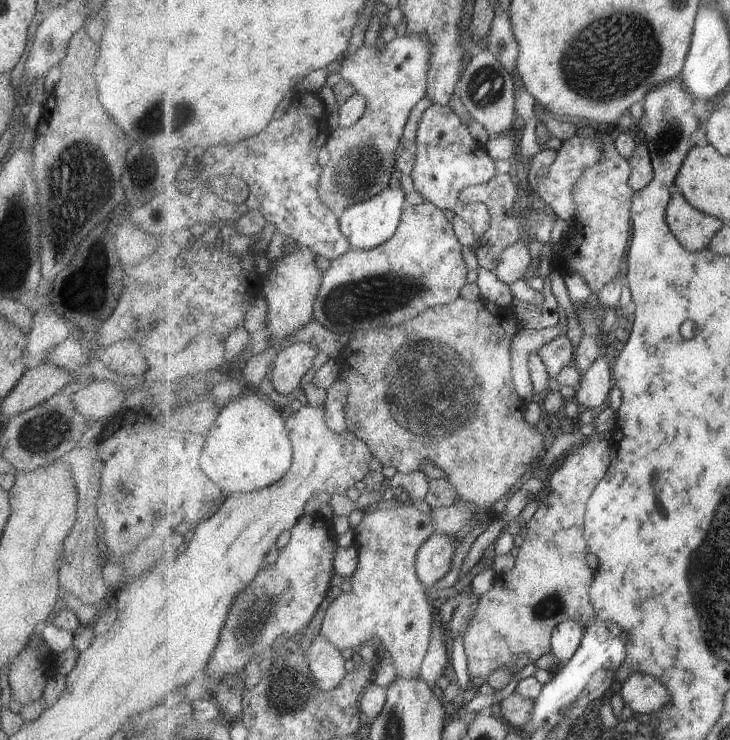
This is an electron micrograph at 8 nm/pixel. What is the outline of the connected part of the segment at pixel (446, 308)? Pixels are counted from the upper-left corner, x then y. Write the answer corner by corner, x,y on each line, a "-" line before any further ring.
459,297
449,304
428,308
415,320
399,324
395,328
391,326
377,327
368,331
350,333
350,340
339,354
341,355
339,362
343,362
343,373
339,377
347,380
350,388
346,412
347,428
354,431
360,439
365,440
372,448
374,456
385,467
393,466
397,472
412,473
425,469
425,463
431,462
447,474
448,479
454,483
459,496
473,502
481,509
491,510
492,504
495,504
499,498
503,498
505,494
511,492
527,478
531,469
538,462
539,452
545,446
543,434
525,418
524,407
526,402
519,396
514,381
511,347
518,336
518,332
523,328
524,326
515,311
508,306
500,307
484,298
478,301
470,301

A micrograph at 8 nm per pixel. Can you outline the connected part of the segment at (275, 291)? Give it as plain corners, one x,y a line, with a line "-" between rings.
303,247
300,251
293,251
279,260
274,268
270,268
262,293
268,302
268,328
273,341
271,345
287,338
313,318
314,304
324,277
324,272
320,272
315,258
317,253
312,248

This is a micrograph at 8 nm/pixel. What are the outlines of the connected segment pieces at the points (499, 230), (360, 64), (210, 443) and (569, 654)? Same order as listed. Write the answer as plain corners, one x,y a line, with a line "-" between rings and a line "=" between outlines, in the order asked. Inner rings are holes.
497,172
489,182
467,187
460,195
461,204
463,205
482,202
489,208
491,226
479,238
475,253
479,266
487,269
491,273
500,265
502,252
517,241
524,239
525,236
523,228
520,226
515,214
513,214
517,192
519,192
519,187
517,182
513,180
513,176
508,173
=
405,35
401,38
394,38
383,46
362,45
354,52
347,54
345,61
337,71
342,79
352,82
358,92
366,98
365,114
355,124
347,128
339,126
332,130
331,140
327,141
330,159
322,170
318,193
321,200
335,210
337,215
341,215
351,205
381,194
389,186
391,177
397,175
395,172
397,158
395,156
397,156
397,148
401,144
399,140
403,138
411,108
427,95
431,55
430,41
422,37
415,38
=
253,388
222,405
209,436
206,436
201,464
226,496
268,487
290,471
294,463
294,444
279,411
=
567,619
554,628
551,654
558,659
558,664
551,667
551,671
557,672
563,664
575,656
581,646
587,624
587,622

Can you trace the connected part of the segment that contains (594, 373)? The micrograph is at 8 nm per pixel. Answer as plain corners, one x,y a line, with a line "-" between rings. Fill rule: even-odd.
604,354
591,365
585,374
581,375
576,392
579,408
601,408
609,404
614,384
614,370
609,364
609,358

